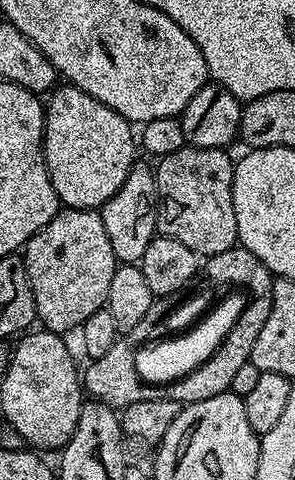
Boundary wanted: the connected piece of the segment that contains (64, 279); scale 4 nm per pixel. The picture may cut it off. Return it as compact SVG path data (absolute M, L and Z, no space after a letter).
M63 208L56 212L49 223L41 226L41 230L37 230L37 234L27 240L21 255L36 304L37 320L46 331L68 334L74 328L75 331L82 329L85 318L89 318L89 314L97 314L97 310L106 305L117 261L113 246L109 246L109 234L105 234L105 222L98 211Z

